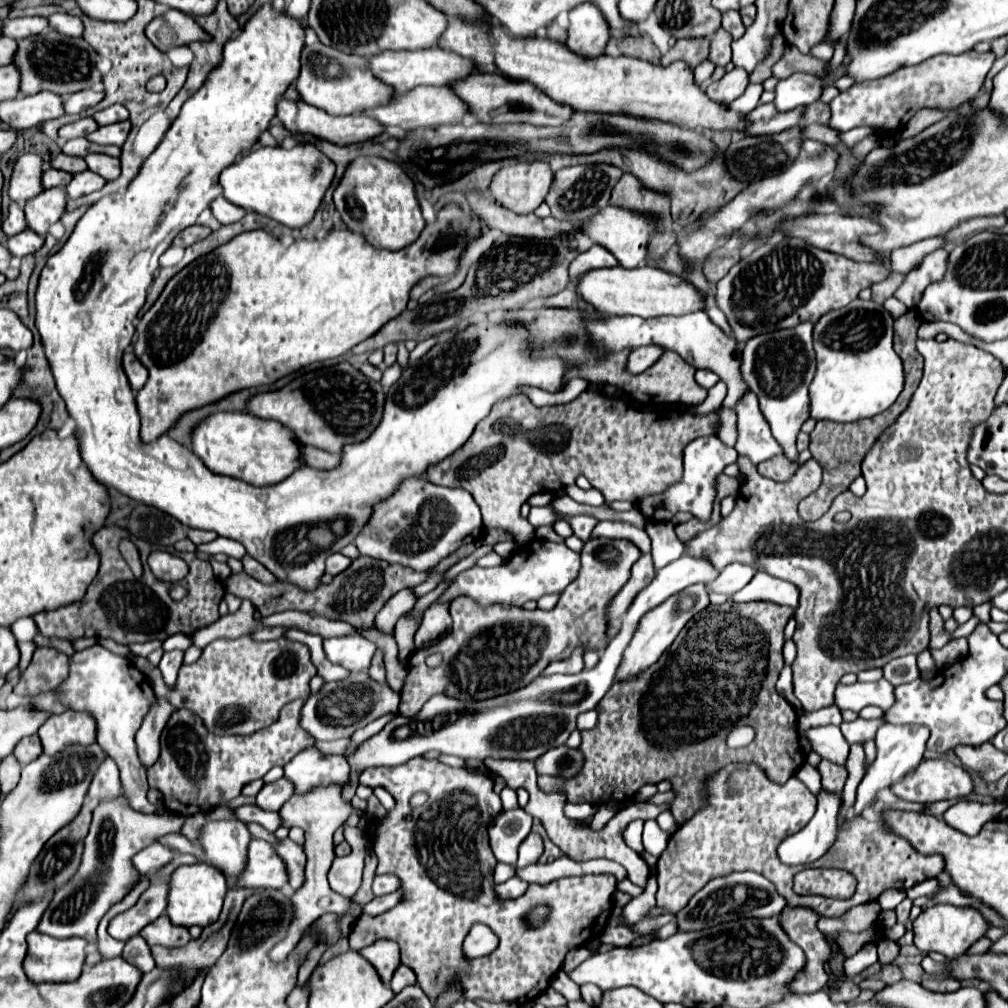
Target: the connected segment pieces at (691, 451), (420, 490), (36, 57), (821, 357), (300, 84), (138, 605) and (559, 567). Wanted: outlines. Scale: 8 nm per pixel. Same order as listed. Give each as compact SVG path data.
M714 435L694 439L684 449L684 475L682 475L682 481L676 483L674 487L670 487L668 491L664 491L662 495L644 497L638 503L638 509L650 521L670 521L678 511L690 511L700 521L708 521L710 515L712 515L714 499L716 499L716 479L724 471L724 467L730 465L730 463L736 463L736 459L738 459L736 451L732 447L724 445Z
M426 477L404 479L384 501L372 507L372 515L354 539L360 555L398 563L414 571L430 571L458 547L478 541L484 533L480 507L464 489L430 483Z
M46 31L44 35L18 41L14 63L20 67L20 73L22 73L22 83L20 83L22 95L36 95L40 91L52 91L52 93L66 97L76 91L90 89L102 79L100 71L96 69L98 53L84 39L66 37L56 31Z
M856 299L850 305L830 311L818 319L814 325L814 351L816 351L816 375L810 383L810 417L820 421L836 421L836 423L852 423L866 417L874 417L886 411L904 387L904 371L902 361L892 349L892 315L874 301Z
M322 43L304 47L302 73L296 79L296 89L302 101L326 111L328 115L356 115L356 113L374 109L378 105L386 105L392 99L394 89L384 81L380 81L370 71L368 63L370 61L366 57L348 55L332 47L326 47Z
M106 525L94 537L92 543L102 555L98 577L88 587L88 593L82 601L66 605L56 611L42 611L34 615L34 621L44 637L60 637L68 641L76 641L80 637L100 637L114 639L116 643L144 643L150 639L166 639L174 633L198 631L214 623L218 615L218 605L224 597L224 585L214 577L212 567L206 559L198 559L196 553L182 553L190 571L184 577L182 585L186 585L188 595L182 601L174 601L168 595L168 587L158 579L146 575L136 579L122 559L118 551L118 543L124 537L124 527Z
M530 541L520 545L508 563L500 567L472 567L468 571L462 571L452 587L440 597L440 601L450 601L460 595L468 595L476 599L480 605L492 605L492 603L504 603L504 605L516 605L522 607L530 599L540 599L548 593L562 593L580 571L580 553L574 553L564 543L552 543L552 541Z

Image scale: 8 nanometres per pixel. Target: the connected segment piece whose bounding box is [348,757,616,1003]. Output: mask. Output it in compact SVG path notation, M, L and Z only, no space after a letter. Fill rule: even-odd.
M414 757L402 765L396 767L374 767L360 775L360 783L370 787L386 787L390 795L394 797L396 805L392 811L386 813L386 819L372 821L368 825L368 835L374 837L374 853L378 857L376 873L392 873L400 877L404 901L396 905L394 909L382 913L382 915L360 915L354 921L354 927L348 935L350 949L358 951L368 945L372 945L376 939L392 939L400 945L402 963L412 967L416 971L420 987L434 999L442 985L448 985L452 975L460 975L460 983L464 987L464 999L484 999L484 1001L508 1001L508 1003L526 1003L532 997L536 999L542 995L548 987L552 977L562 969L564 957L570 949L582 947L588 941L600 937L608 925L610 913L612 913L612 893L616 889L616 879L612 875L582 875L582 877L562 877L548 885L530 885L528 891L510 901L498 901L492 889L492 873L496 867L496 857L492 857L492 849L488 845L488 827L490 823L502 813L500 797L492 789L492 779L488 775L482 775L472 769L456 769L450 765L444 765L436 759L424 759ZM418 791L428 793L428 799L422 807L412 809L410 799ZM406 815L412 815L412 821L404 821ZM536 905L548 905L552 927L542 929L530 929L526 927L526 915ZM474 923L486 923L494 929L494 933L500 939L500 945L496 951L492 951L486 957L480 959L464 959L462 955L462 941L468 933L468 929Z

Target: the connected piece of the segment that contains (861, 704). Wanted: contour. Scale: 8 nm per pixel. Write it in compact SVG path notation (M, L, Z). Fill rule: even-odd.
M880 679L876 683L854 683L854 685L838 685L834 693L834 705L840 711L856 711L860 713L866 705L876 705L882 711L888 711L896 703L894 697L894 685L890 685L886 679Z

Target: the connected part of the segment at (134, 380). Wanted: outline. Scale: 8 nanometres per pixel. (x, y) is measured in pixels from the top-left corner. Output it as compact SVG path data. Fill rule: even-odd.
M128 349L128 351L124 353L124 371L126 371L126 375L128 375L128 381L130 381L130 387L132 387L134 393L144 387L144 383L146 383L146 379L148 379L148 371L146 371L146 367L138 361L138 357L134 355L132 349Z

